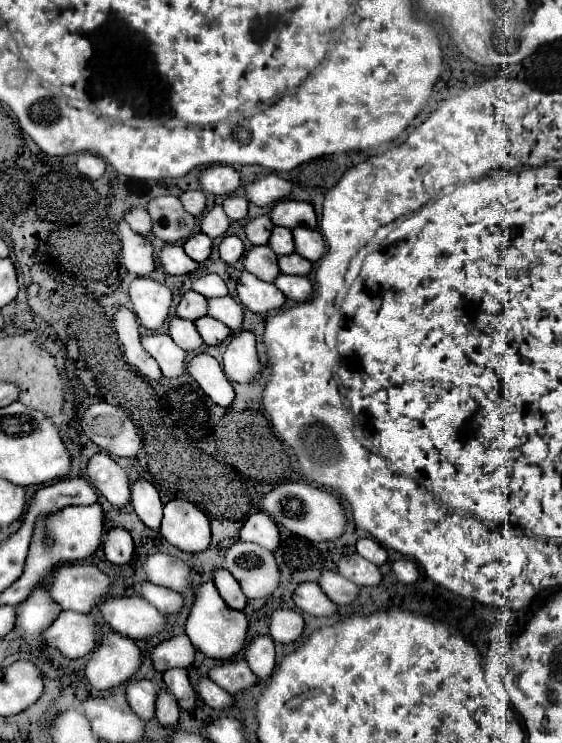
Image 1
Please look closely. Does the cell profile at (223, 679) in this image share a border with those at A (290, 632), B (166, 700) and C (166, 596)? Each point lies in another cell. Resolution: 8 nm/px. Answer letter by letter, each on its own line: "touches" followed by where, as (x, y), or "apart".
A: apart
B: apart
C: apart

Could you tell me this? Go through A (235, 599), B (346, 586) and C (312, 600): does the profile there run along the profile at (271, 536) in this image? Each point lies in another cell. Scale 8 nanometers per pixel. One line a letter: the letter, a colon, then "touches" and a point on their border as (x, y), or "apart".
A: apart
B: apart
C: apart

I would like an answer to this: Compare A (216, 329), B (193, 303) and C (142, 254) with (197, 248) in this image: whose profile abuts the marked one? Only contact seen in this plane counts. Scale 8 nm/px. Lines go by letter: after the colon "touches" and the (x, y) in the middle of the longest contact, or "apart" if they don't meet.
A: apart
B: apart
C: apart

